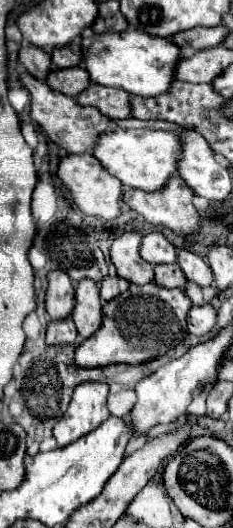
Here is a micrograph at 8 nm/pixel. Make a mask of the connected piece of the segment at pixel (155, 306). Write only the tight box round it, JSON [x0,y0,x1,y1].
[76,283,192,367]

